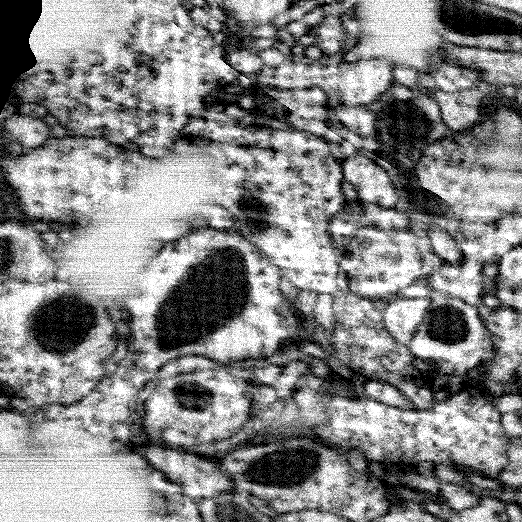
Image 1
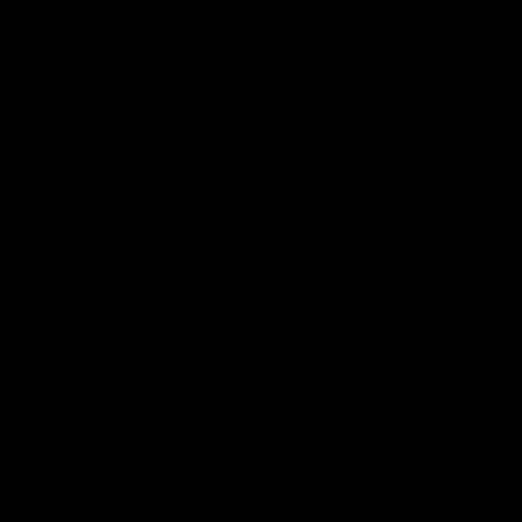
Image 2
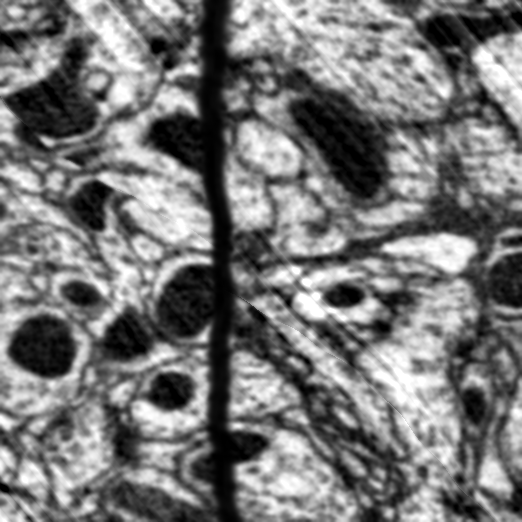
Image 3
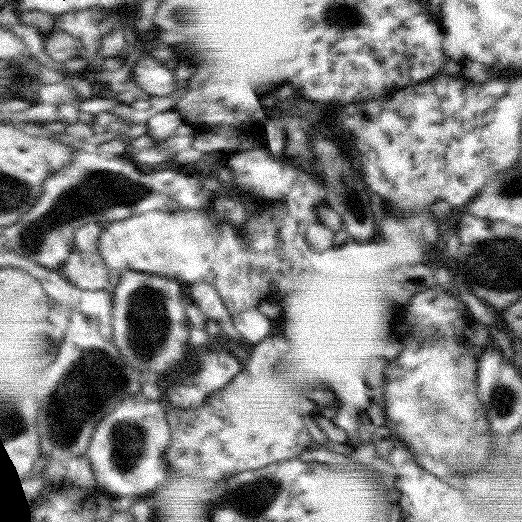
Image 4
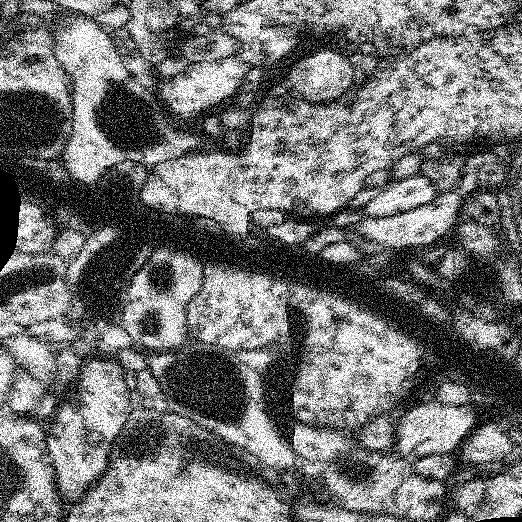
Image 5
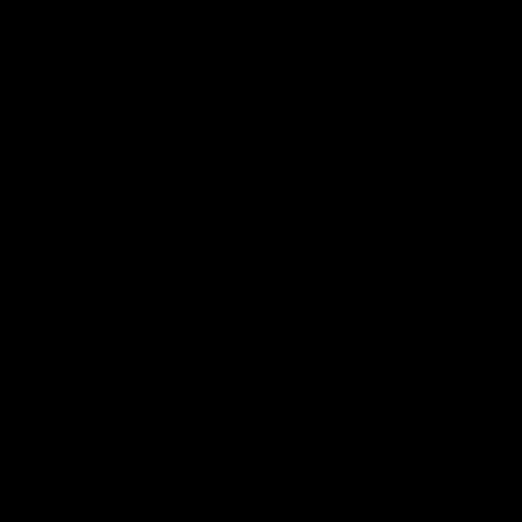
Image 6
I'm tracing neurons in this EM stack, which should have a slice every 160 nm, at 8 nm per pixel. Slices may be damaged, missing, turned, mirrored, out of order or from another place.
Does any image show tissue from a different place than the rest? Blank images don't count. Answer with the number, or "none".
none

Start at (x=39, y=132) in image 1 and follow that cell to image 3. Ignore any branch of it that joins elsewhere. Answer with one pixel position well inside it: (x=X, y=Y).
(x=17, y=173)

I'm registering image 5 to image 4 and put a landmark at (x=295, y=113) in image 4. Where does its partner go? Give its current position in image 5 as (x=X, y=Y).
(x=367, y=64)

